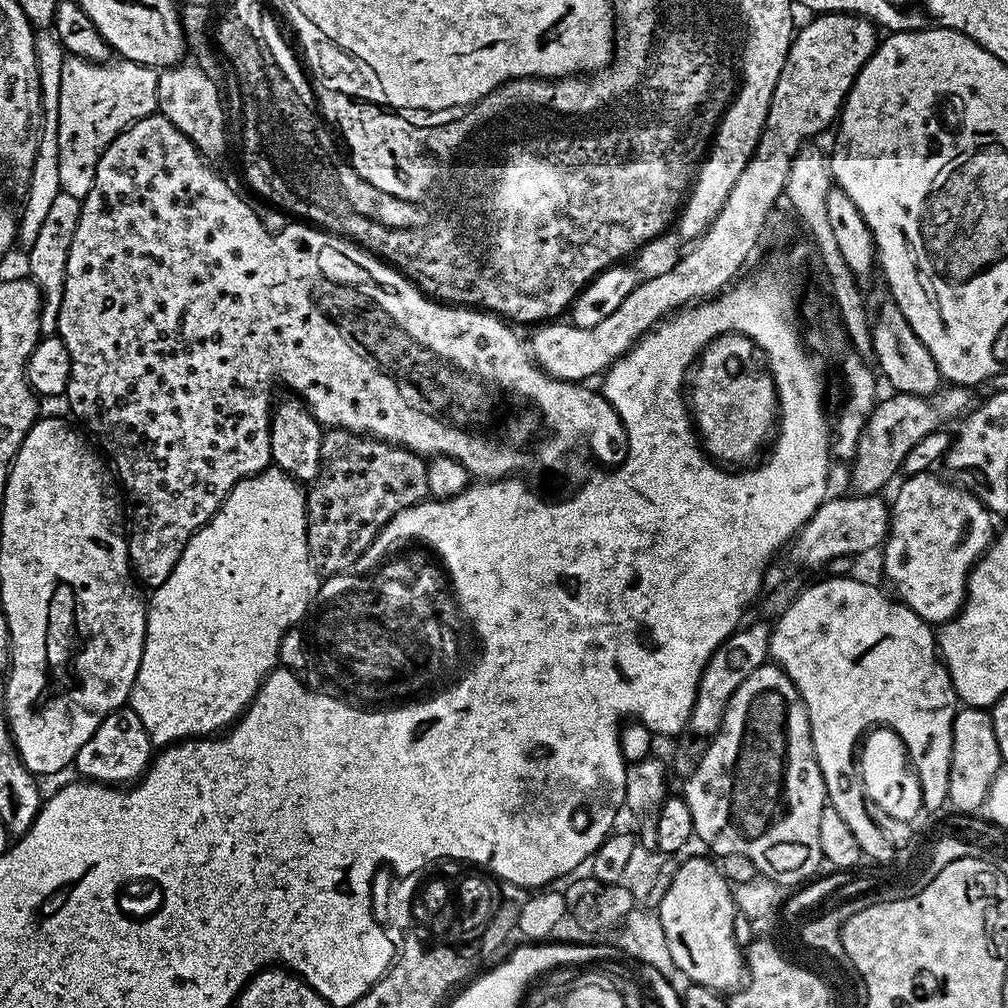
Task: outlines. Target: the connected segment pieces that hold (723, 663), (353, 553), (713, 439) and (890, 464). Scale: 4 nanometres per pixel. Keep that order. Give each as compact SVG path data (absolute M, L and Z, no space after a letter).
M754 622L748 627L745 625L728 636L711 656L710 662L705 666L702 678L699 680L694 710L687 720L685 730L676 740L678 746L674 754L674 768L681 775L680 777L688 777L696 769L697 762L704 756L705 750L708 749L713 737L721 728L721 720L734 691L754 670L769 663L772 650L772 630L771 623Z
M329 428L324 432L322 442L322 454L320 455L320 469L316 479L311 481L306 492L306 503L308 506L308 557L312 563L312 568L321 577L338 575L340 572L347 572L353 566L352 563L367 550L372 544L372 539L376 536L376 531L384 530L388 523L402 510L410 506L419 504L421 500L429 499L428 483L426 482L426 470L428 469L425 457L418 452L412 452L409 448L403 448L400 444L388 444L385 440L378 440L375 436L369 436L363 432L348 432L345 428Z
M725 333L722 336L716 337L711 344L701 353L699 360L697 361L695 370L692 374L690 382L690 408L694 419L694 424L697 429L697 433L701 439L702 446L706 453L712 457L712 459L726 463L730 466L744 466L750 461L757 452L763 453L766 445L773 439L774 433L778 428L778 389L777 380L773 376L773 370L770 367L768 357L765 355L763 348L760 345L753 342L748 336L744 336L740 333Z
M948 386L935 398L911 396L909 392L896 392L879 401L868 416L864 432L856 447L856 454L850 461L852 467L853 493L870 496L879 493L892 480L895 472L904 466L904 459L912 447L941 427L943 420L955 421L973 407L973 389L968 386Z

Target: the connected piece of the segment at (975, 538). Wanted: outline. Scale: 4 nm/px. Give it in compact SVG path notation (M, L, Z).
M935 471L909 476L903 482L900 493L890 504L888 538L882 545L884 572L896 587L895 595L908 605L918 618L933 626L943 626L955 620L968 595L968 578L981 556L987 552L994 539L993 513L973 492L953 482L936 476Z

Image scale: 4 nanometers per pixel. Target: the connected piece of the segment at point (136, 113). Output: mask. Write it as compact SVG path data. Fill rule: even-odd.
M65 57L61 75L58 126L60 189L84 199L93 185L98 162L110 142L136 120L153 115L159 71L132 61L97 62Z

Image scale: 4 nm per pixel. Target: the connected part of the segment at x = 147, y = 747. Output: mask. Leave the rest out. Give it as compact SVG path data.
M121 706L104 719L98 730L94 730L90 742L78 750L74 768L80 771L79 775L83 779L113 786L128 786L143 777L153 756L154 745L146 734L146 726L142 726L142 718L138 718L130 706Z

